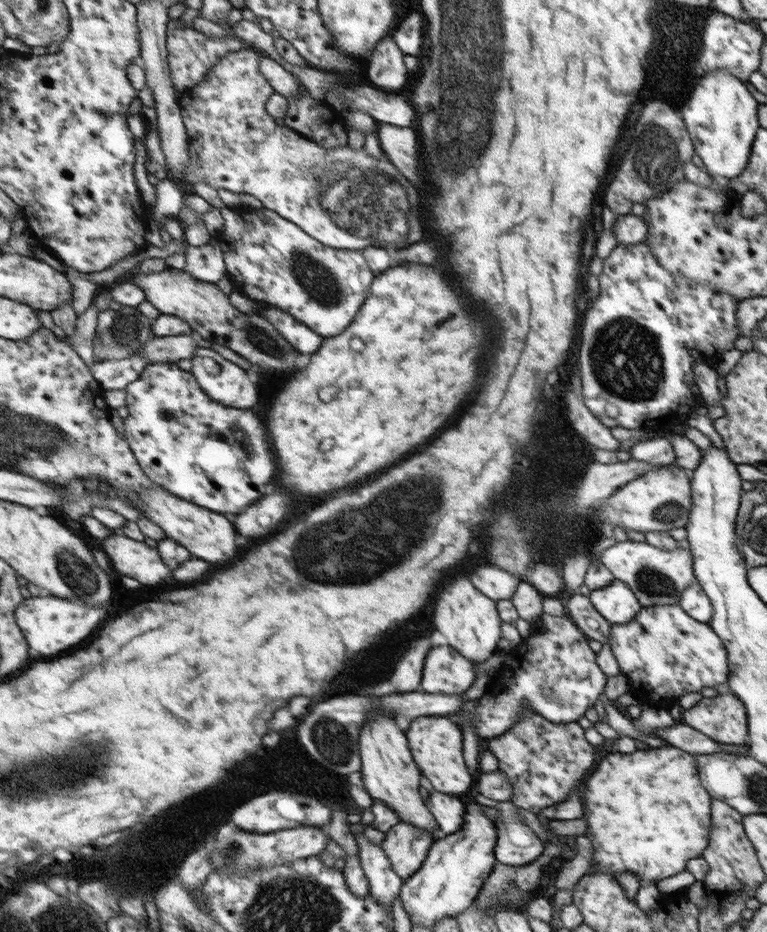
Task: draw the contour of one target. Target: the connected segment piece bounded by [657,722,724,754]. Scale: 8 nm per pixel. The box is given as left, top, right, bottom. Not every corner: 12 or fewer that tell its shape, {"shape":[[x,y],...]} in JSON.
{"shape":[[683,722],[657,736],[694,754],[724,753],[722,744]]}

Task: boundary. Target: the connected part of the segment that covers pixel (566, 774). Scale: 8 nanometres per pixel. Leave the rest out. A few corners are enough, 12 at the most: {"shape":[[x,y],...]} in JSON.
{"shape":[[528,708],[489,739],[511,801],[569,800],[596,760],[577,722]]}

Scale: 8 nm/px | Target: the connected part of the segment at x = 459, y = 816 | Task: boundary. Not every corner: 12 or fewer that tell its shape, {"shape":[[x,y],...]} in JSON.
{"shape":[[429,784],[426,806],[440,830],[456,833],[464,823],[465,804]]}

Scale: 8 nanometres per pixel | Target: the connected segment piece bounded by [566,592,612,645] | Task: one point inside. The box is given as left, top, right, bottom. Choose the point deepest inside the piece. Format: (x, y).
(589, 620)

